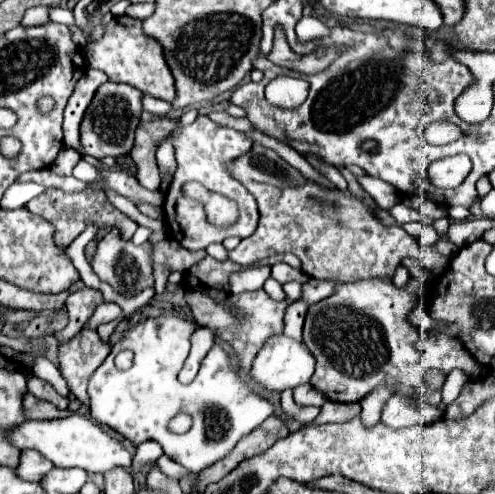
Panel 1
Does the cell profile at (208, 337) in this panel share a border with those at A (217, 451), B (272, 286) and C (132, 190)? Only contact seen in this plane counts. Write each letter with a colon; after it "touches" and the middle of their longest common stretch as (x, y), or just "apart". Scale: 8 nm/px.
A: touches (185, 359)
B: apart
C: apart

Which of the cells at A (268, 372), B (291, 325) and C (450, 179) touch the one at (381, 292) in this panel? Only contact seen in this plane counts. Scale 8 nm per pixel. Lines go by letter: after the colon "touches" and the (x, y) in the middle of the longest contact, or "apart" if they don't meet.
A: touches (313, 356)
B: touches (304, 322)
C: apart

